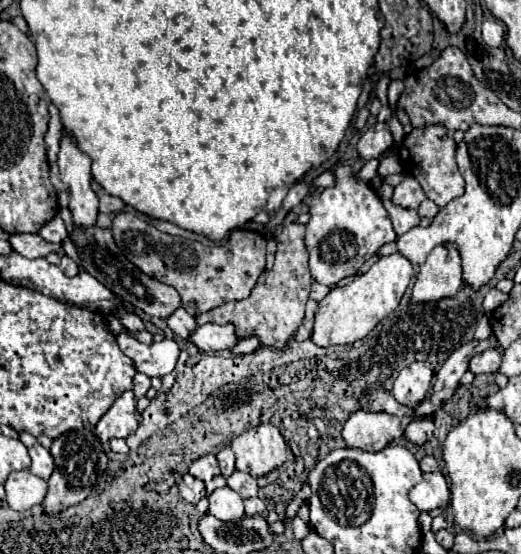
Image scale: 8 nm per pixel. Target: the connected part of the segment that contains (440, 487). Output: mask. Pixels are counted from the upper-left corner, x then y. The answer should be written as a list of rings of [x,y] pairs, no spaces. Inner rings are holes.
[[[426,473],[424,479],[410,491],[410,501],[420,511],[432,511],[436,507],[446,507],[448,497],[448,483],[442,473]]]

